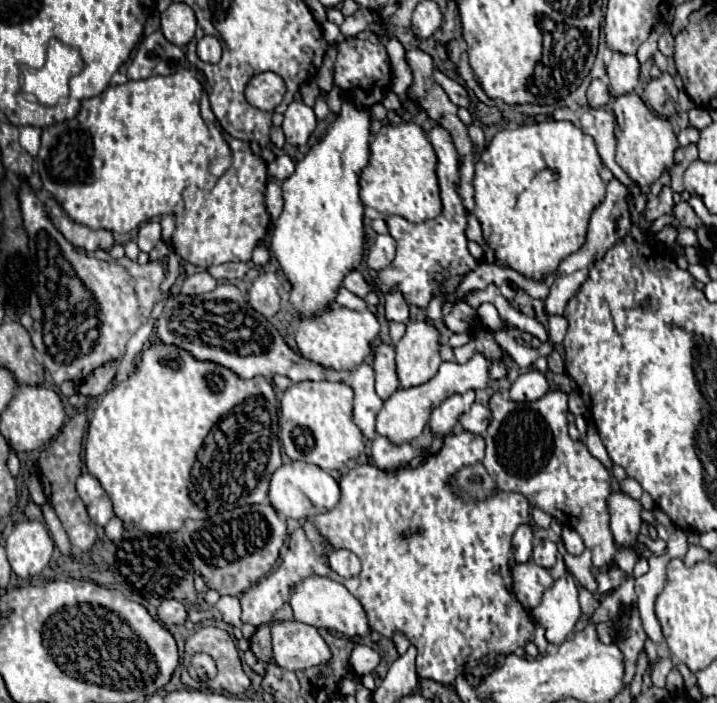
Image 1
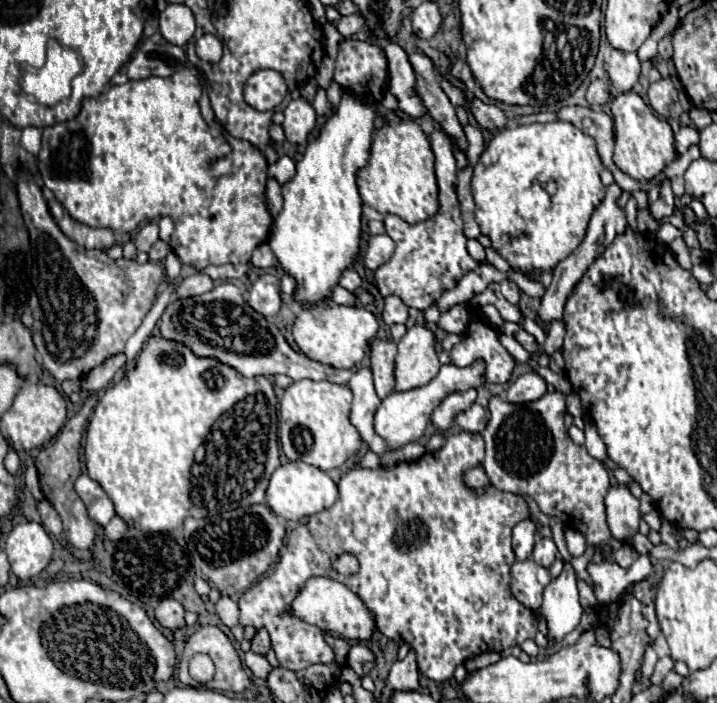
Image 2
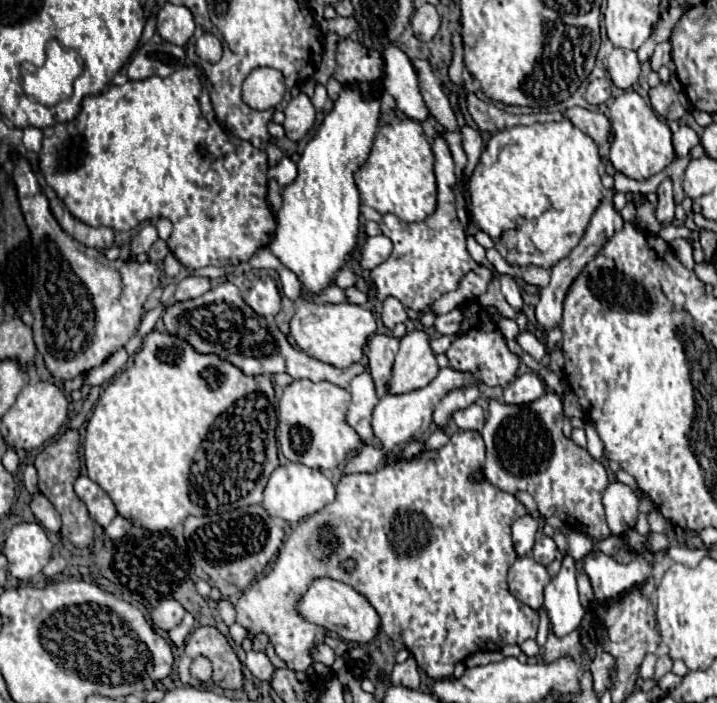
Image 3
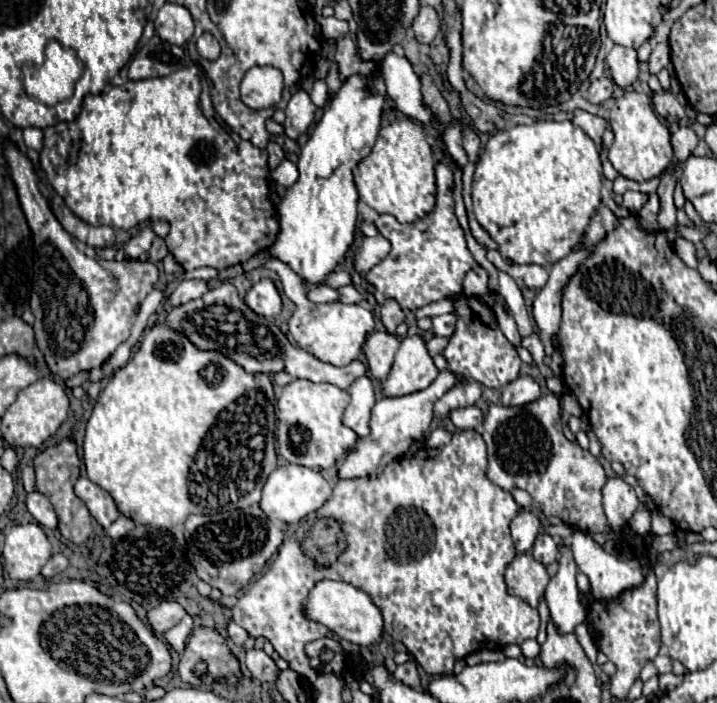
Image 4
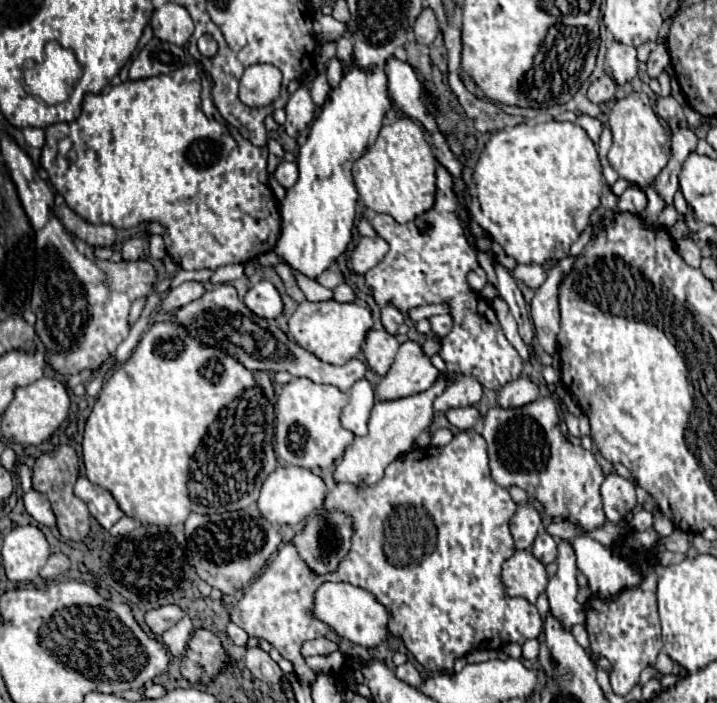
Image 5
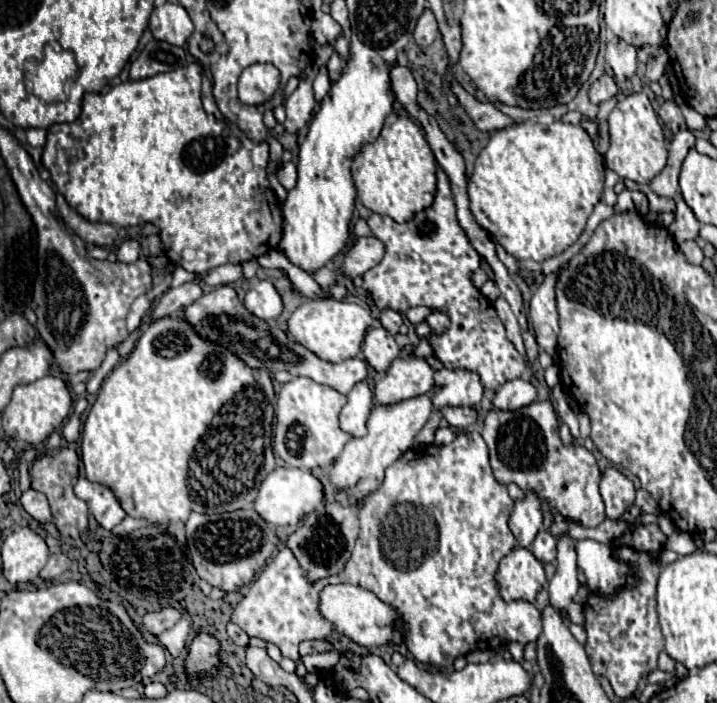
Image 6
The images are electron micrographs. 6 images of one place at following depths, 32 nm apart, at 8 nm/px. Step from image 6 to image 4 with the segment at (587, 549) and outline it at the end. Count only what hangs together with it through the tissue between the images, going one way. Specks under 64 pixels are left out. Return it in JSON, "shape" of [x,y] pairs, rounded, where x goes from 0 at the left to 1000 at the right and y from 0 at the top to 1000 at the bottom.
{"shape":[[[803,754],[798,760],[798,765],[795,765],[795,782],[801,788],[801,797],[803,797],[806,808],[823,822],[826,848],[831,853],[854,853],[854,851],[865,848],[865,842],[876,839],[876,836],[884,836],[884,834],[893,834],[898,828],[898,819],[909,811],[909,802],[907,799],[901,802],[904,791],[890,791],[890,794],[884,794],[879,799],[868,799],[859,791],[842,785],[837,780],[837,774],[831,774],[826,768],[826,762],[820,762],[820,760],[809,757],[809,754]]]}

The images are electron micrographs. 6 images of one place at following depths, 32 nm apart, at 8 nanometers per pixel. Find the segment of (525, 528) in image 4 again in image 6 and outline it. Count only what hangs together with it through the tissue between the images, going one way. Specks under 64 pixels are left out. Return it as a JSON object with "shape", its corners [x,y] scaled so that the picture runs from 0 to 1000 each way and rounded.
{"shape":[[[734,700],[734,708],[717,717],[717,728],[711,734],[711,754],[720,765],[720,774],[725,780],[736,780],[753,751],[756,751],[753,711],[745,700]]]}

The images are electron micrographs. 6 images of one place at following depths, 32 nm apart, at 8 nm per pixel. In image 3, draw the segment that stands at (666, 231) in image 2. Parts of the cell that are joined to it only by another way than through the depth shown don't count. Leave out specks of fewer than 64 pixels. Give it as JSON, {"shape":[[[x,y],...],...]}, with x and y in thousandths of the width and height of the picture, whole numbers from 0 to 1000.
{"shape":[[[937,319],[923,323],[918,334],[922,336],[930,346],[934,346],[943,339],[965,340],[968,343],[975,341],[975,331],[972,329],[960,326],[955,321],[944,323]]]}

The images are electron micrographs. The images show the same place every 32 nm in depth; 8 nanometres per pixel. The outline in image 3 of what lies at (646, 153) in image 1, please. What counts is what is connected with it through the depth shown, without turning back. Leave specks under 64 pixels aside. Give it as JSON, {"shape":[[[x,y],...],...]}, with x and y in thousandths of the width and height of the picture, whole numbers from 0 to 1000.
{"shape":[[[873,128],[862,139],[856,139],[851,151],[851,171],[856,185],[851,230],[862,245],[884,256],[904,256],[943,225],[934,179],[909,159],[907,148],[890,131]]]}

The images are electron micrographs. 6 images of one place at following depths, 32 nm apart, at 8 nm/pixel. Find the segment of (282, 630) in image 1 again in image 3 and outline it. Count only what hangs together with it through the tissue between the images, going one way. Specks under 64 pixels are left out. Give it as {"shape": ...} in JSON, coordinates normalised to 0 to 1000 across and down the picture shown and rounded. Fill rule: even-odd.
{"shape":[[[636,615],[628,620],[625,632],[616,634],[614,640],[591,640],[586,649],[575,651],[575,654],[552,654],[547,660],[538,660],[536,666],[524,669],[524,671],[516,671],[516,674],[508,674],[508,671],[497,671],[497,674],[485,674],[485,677],[477,677],[477,683],[471,686],[469,691],[469,711],[463,717],[457,717],[455,723],[449,723],[446,728],[441,728],[438,734],[427,737],[424,743],[418,743],[407,760],[399,765],[385,799],[379,802],[379,808],[363,822],[357,825],[354,831],[349,831],[340,845],[335,848],[335,853],[329,856],[329,871],[332,871],[332,879],[329,885],[338,888],[343,896],[351,896],[354,902],[363,902],[363,899],[371,899],[388,936],[410,956],[427,956],[432,945],[438,942],[449,942],[455,947],[463,947],[463,942],[469,936],[455,936],[455,933],[446,933],[446,916],[452,913],[452,905],[455,905],[455,896],[441,890],[441,888],[432,888],[427,885],[416,871],[413,871],[413,856],[421,851],[421,845],[427,842],[427,836],[432,834],[435,825],[441,822],[463,822],[463,825],[474,825],[474,828],[483,828],[485,834],[491,834],[494,839],[499,839],[505,848],[510,848],[510,853],[519,859],[519,865],[524,865],[527,876],[530,876],[530,896],[538,899],[538,905],[544,905],[547,910],[558,910],[580,936],[583,947],[594,956],[594,962],[605,964],[605,967],[619,967],[619,964],[628,964],[630,956],[633,956],[633,947],[639,942],[647,942],[656,930],[661,927],[672,927],[672,925],[700,925],[706,916],[728,916],[731,910],[736,908],[748,908],[748,896],[750,896],[750,871],[736,865],[734,859],[722,856],[711,842],[709,842],[709,808],[717,802],[720,797],[720,785],[714,780],[714,762],[711,762],[711,748],[720,737],[725,734],[734,734],[736,725],[731,723],[731,717],[711,700],[703,700],[681,686],[669,686],[669,688],[661,688],[658,686],[658,671],[667,671],[675,666],[675,626],[669,620],[669,615]],[[488,791],[497,797],[499,808],[491,811],[491,814],[480,814],[474,808],[474,799]]]}

